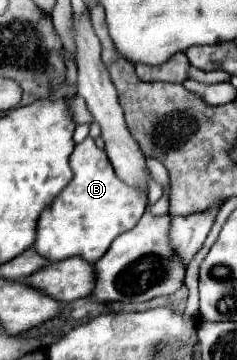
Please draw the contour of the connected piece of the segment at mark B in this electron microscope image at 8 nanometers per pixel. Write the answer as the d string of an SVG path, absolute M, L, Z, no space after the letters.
M91 136L75 146L69 164L75 178L41 214L35 248L51 262L71 256L83 256L89 262L97 262L119 234L131 230L141 220L147 210L147 198L139 188L125 184L115 174L105 150L97 148Z

